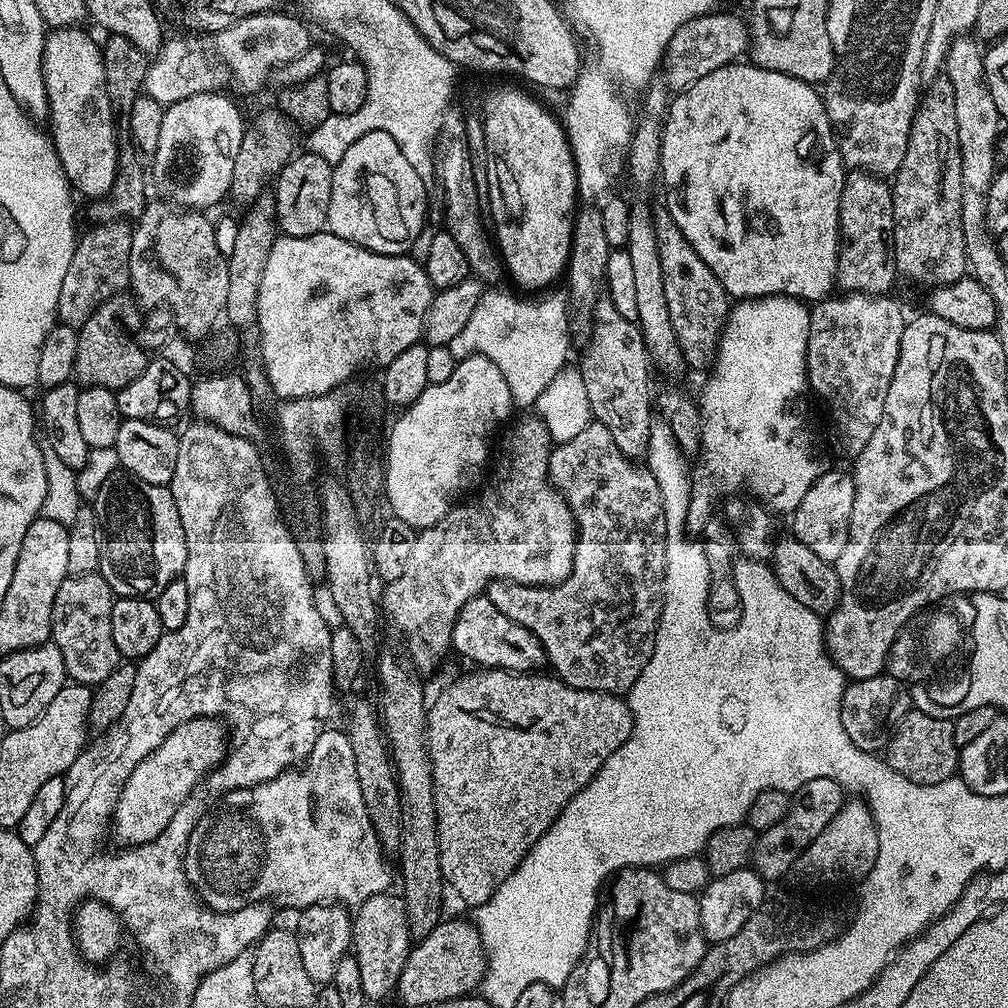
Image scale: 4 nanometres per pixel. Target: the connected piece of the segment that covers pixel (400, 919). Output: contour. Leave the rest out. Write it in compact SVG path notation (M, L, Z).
M388 892L366 898L352 916L352 948L362 978L362 990L369 1001L392 996L400 981L402 966L414 947L412 931L408 929L408 915L399 895Z

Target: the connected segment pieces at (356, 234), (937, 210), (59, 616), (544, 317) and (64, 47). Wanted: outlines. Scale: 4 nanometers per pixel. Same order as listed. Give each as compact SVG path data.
M382 130L362 134L332 169L327 231L378 254L411 253L420 231L426 227L428 191L429 185L418 178L390 134Z
M946 78L933 79L929 84L932 85L923 89L912 118L906 158L902 158L902 166L890 184L892 217L896 223L892 229L892 252L896 256L896 271L903 279L905 276L916 284L939 286L965 279L969 266L962 226L962 154L958 146L958 122L952 124L954 89Z
M99 572L81 576L69 574L62 586L58 586L58 598L54 598L51 643L62 650L64 671L69 681L98 686L120 667L122 657L118 646L114 646L114 626L110 626L113 603L112 588Z
M489 287L474 306L474 314L450 345L457 361L467 356L485 356L502 370L510 386L513 405L531 409L536 399L554 382L556 375L569 363L568 302L563 291L549 291L541 300L523 300L512 292Z
M73 26L70 28L58 28L47 33L44 41L44 81L46 82L46 90L48 94L48 102L50 105L50 121L52 120L52 128L50 127L50 138L56 146L56 153L60 155L60 165L64 168L64 173L68 176L68 182L72 185L77 193L80 192L84 196L92 196L88 198L103 198L107 196L116 182L117 176L120 174L120 153L121 145L116 145L116 120L112 117L114 113L114 105L110 94L108 93L108 83L106 82L106 70L104 69L104 53L99 43L95 44L86 33L83 27Z

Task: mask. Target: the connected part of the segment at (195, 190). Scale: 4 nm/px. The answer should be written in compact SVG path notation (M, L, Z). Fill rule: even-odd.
M219 91L194 94L194 98L184 98L182 102L167 105L162 118L162 135L158 138L156 163L156 184L165 201L184 210L209 210L220 199L227 197L234 178L234 160L238 154L246 127L246 120L240 117L236 104Z

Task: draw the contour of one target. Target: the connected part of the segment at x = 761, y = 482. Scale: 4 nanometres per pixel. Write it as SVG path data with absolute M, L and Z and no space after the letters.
M762 296L749 298L731 305L728 321L720 334L720 344L716 348L716 358L707 373L704 393L698 396L700 409L700 469L694 476L700 481L691 485L693 495L688 507L689 521L703 521L712 508L711 496L723 492L736 494L744 487L749 497L767 506L773 513L791 514L806 498L806 490L814 486L819 478L822 465L812 453L812 444L804 433L804 424L796 413L796 399L800 391L805 391L808 383L806 350L808 349L808 317L810 308L803 300L794 296Z

